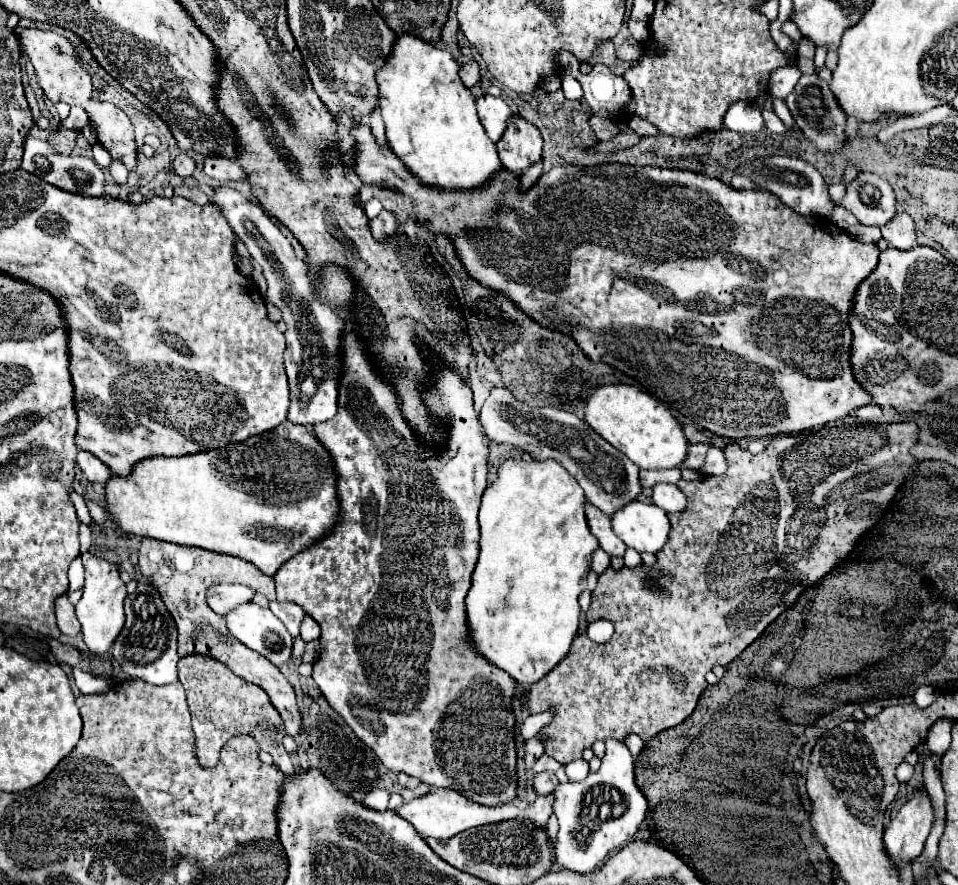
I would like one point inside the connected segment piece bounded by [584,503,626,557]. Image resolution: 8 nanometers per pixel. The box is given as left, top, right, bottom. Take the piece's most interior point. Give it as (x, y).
(599, 523)

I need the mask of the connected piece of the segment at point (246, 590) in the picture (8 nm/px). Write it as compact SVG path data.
M210 585L208 595L206 595L206 603L210 609L214 609L218 615L228 613L228 609L244 603L244 601L252 601L254 591L246 585Z

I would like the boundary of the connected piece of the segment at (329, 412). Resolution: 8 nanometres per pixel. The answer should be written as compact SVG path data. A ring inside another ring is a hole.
M226 185L214 187L212 201L220 207L222 217L228 219L228 225L232 227L234 235L246 245L252 259L264 269L264 277L268 281L268 301L282 311L284 323L288 327L284 333L284 365L290 385L290 407L286 419L296 425L314 425L332 419L338 409L338 377L342 373L342 319L338 319L338 315L330 307L318 303L318 299L314 297L314 279L308 271L308 265L296 259L290 241L280 233L270 215L264 213L260 205L252 203L242 193Z

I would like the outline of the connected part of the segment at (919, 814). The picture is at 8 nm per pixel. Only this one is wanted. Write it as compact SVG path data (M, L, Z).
M916 789L914 797L884 829L882 843L896 869L912 863L922 853L924 841L932 827L932 819L934 815L928 795Z

